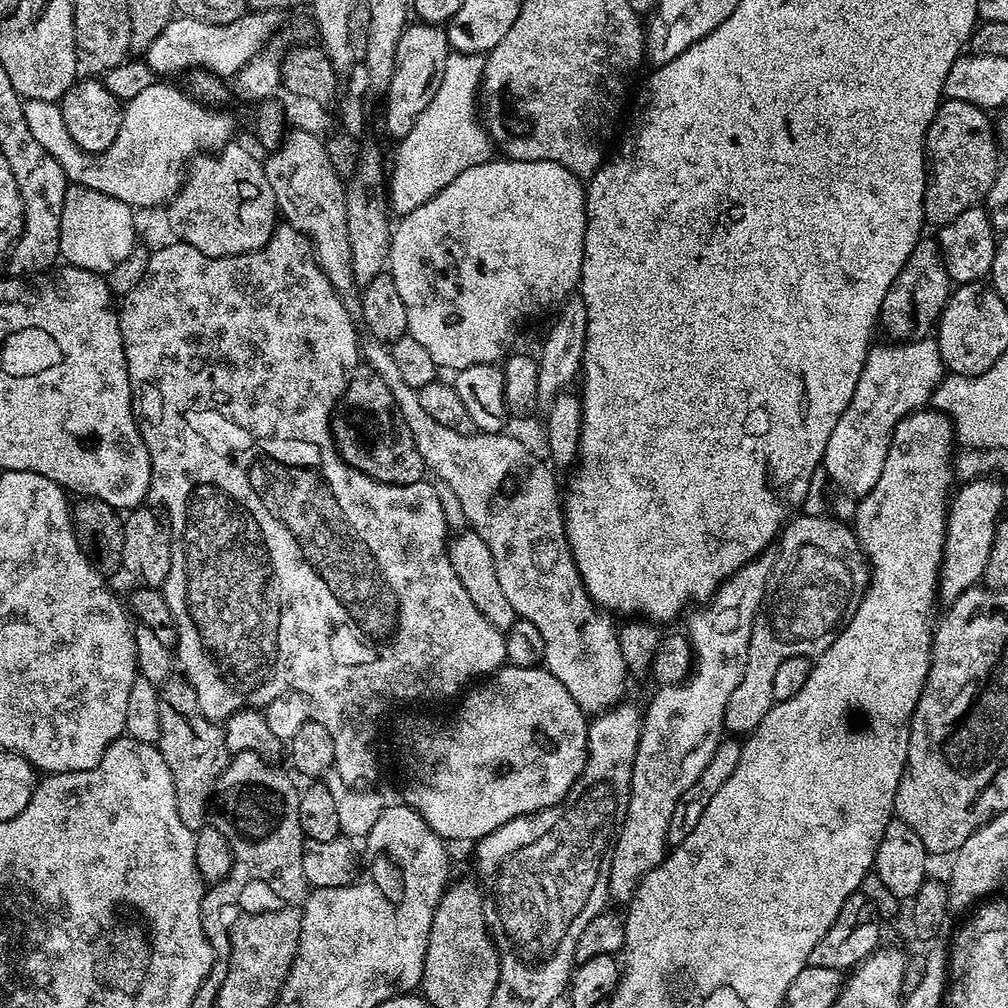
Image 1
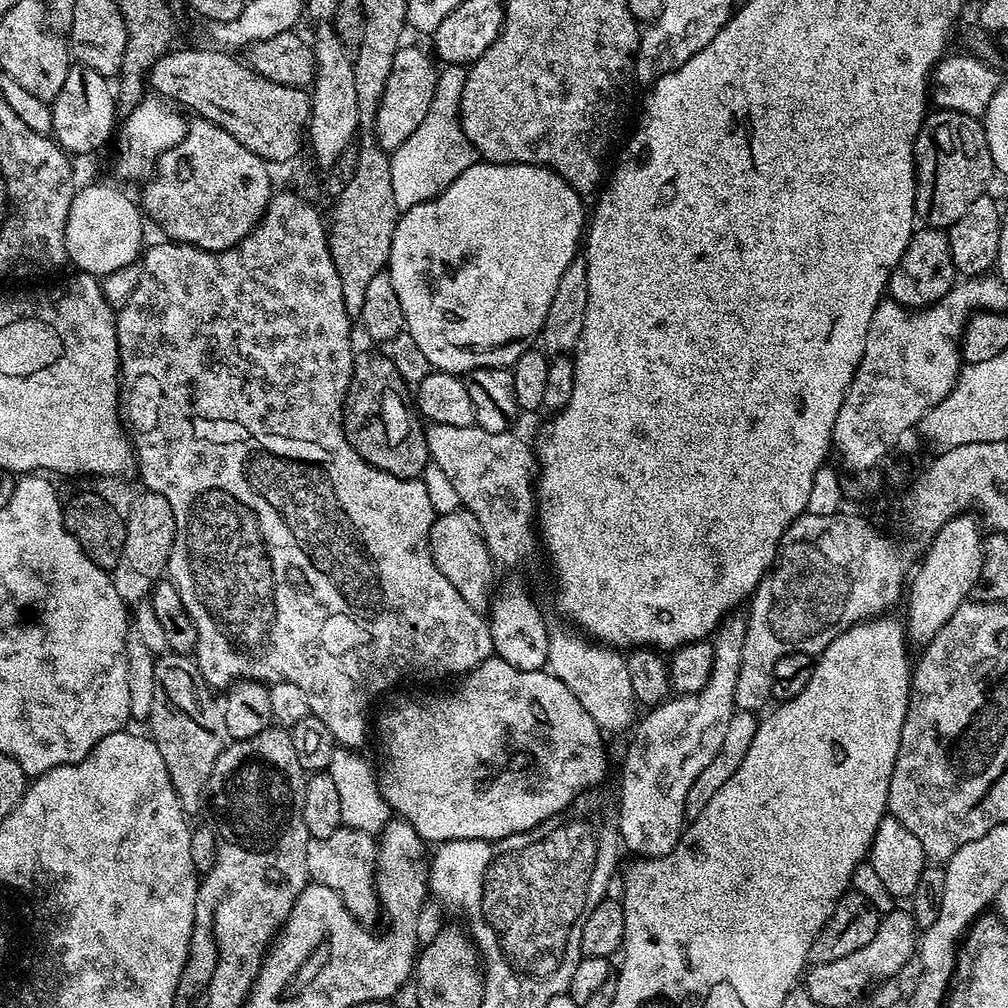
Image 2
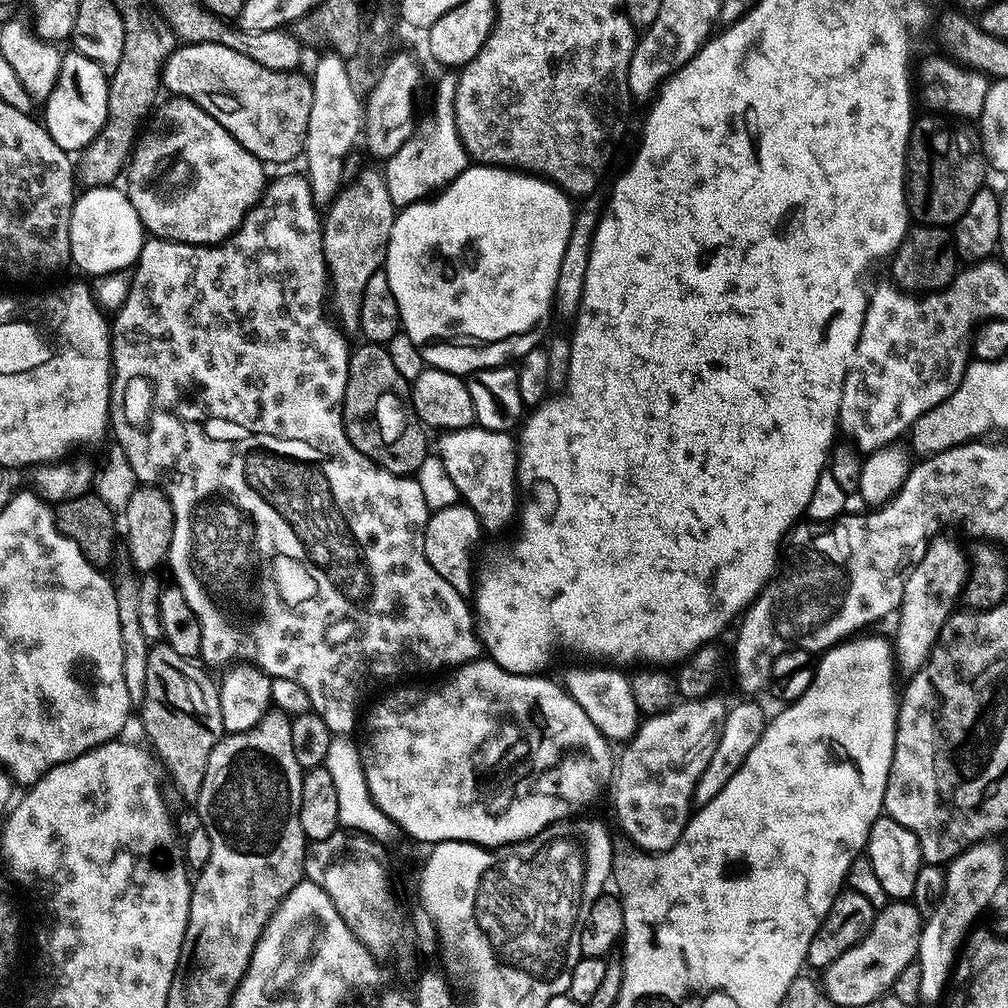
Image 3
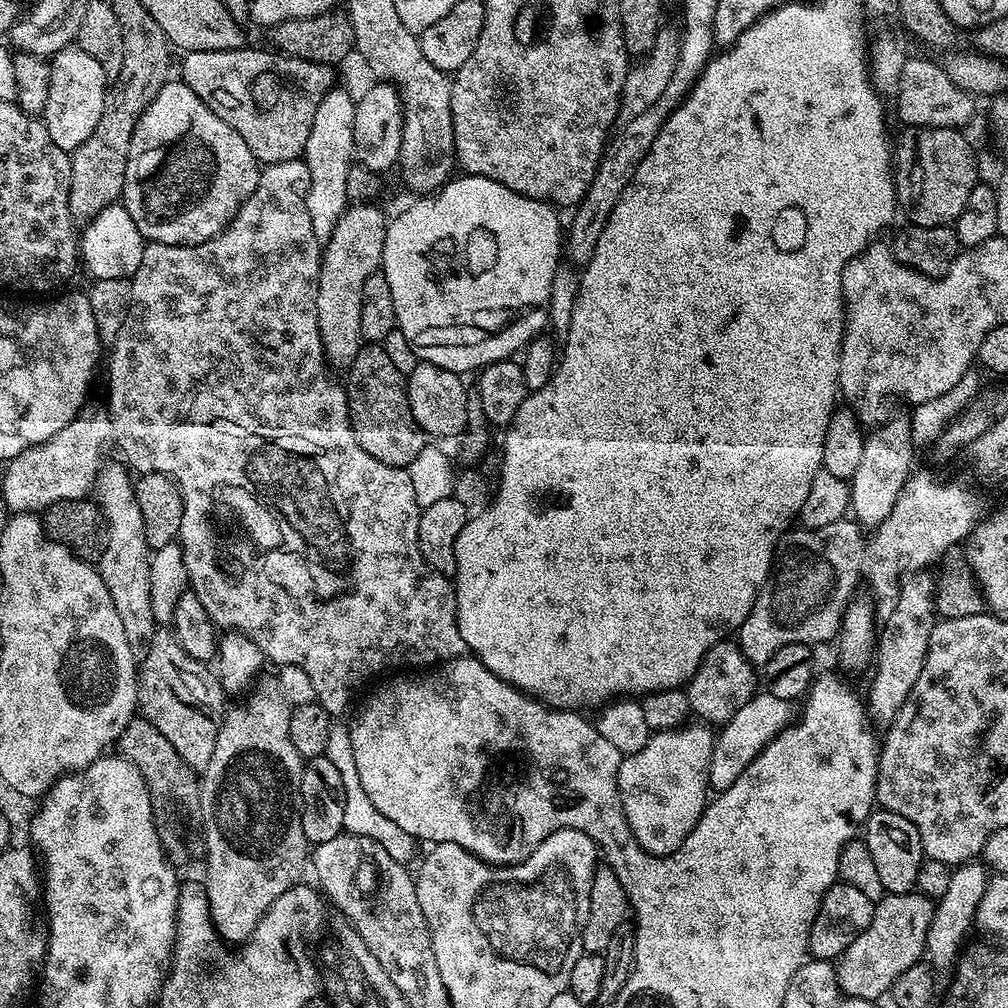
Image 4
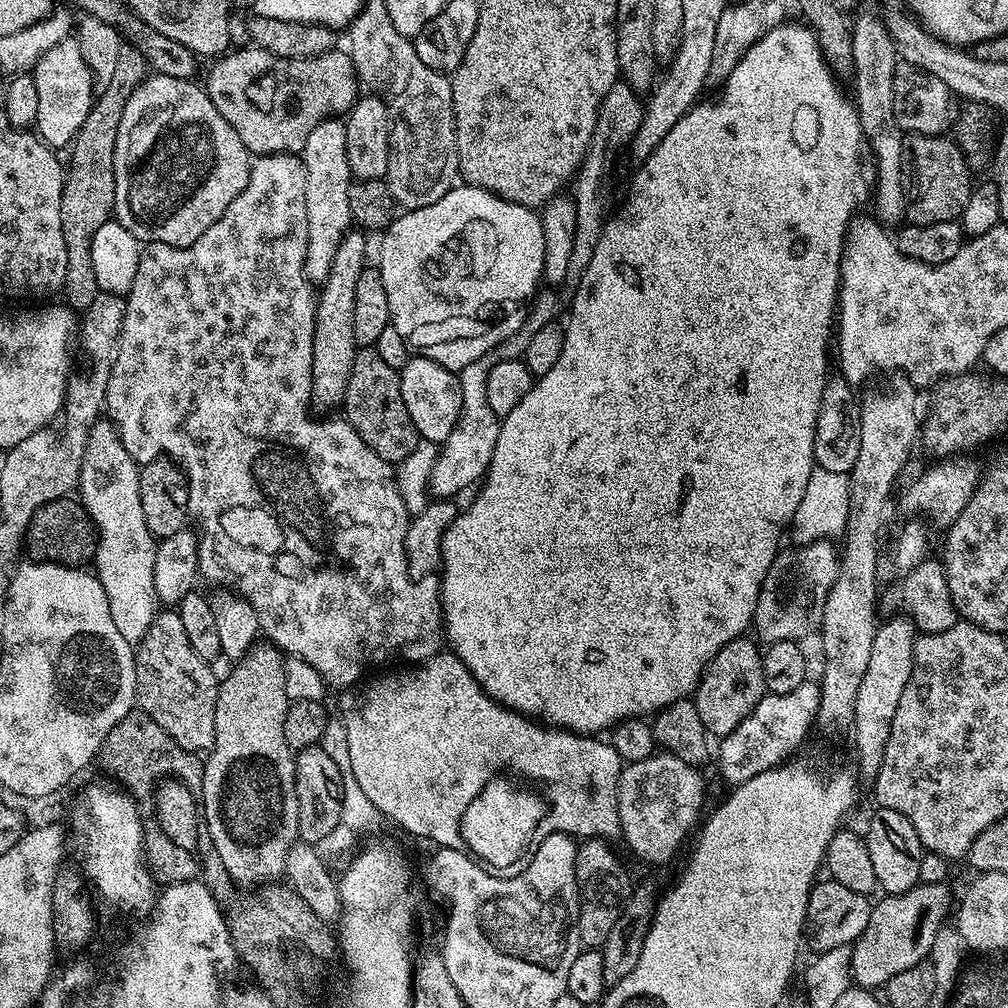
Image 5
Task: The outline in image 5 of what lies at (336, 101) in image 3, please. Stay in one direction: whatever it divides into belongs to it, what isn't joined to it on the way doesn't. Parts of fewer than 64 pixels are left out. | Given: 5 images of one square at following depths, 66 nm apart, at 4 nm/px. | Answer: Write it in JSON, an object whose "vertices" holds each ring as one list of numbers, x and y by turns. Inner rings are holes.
{"vertices":[[329,118,314,130,310,130,310,138,306,138,306,146,302,153,306,166,306,262,304,269,309,280,322,282,330,274,330,266,334,262,334,254,338,254,338,246,342,238,353,227,349,190,354,181,350,162,346,158,346,130,344,120]]}

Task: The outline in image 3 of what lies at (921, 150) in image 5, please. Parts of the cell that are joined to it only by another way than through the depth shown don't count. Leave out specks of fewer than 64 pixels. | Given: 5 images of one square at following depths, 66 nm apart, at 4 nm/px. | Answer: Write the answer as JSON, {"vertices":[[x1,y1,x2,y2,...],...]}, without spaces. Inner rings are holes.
{"vertices":[[944,122,928,136,928,148,932,151,932,161,928,168,932,171,932,181,928,184,928,205,924,208,923,218,929,225,955,225,962,214,966,214,966,206,970,206,970,198,985,187,984,170,986,161,980,147,980,137,975,127,967,128,964,122]]}

